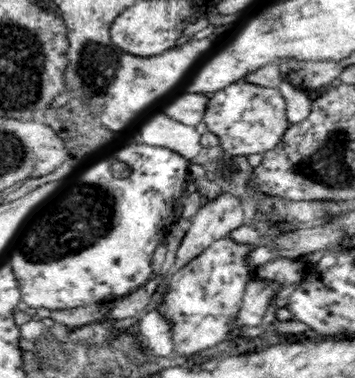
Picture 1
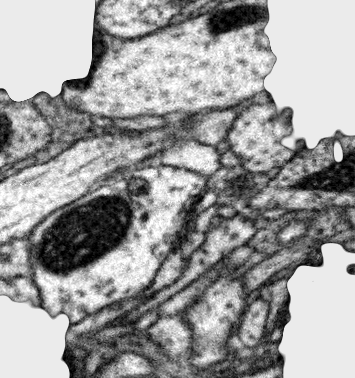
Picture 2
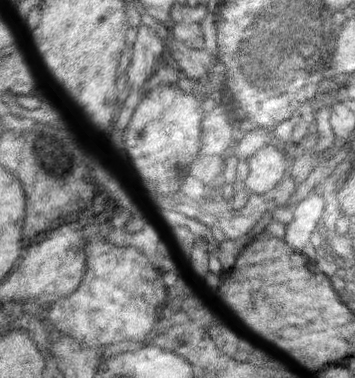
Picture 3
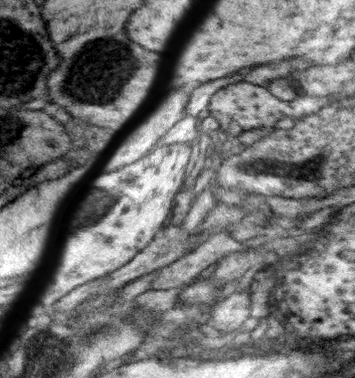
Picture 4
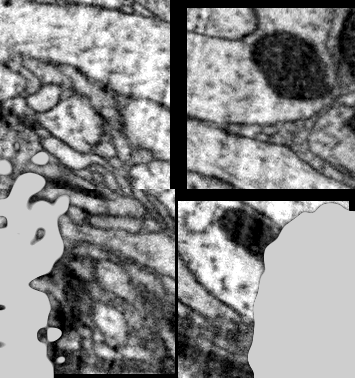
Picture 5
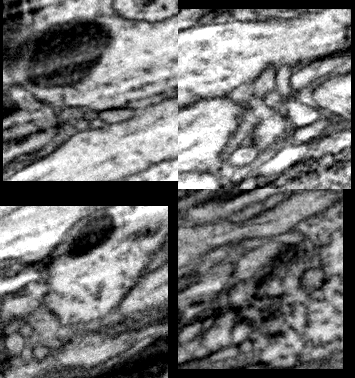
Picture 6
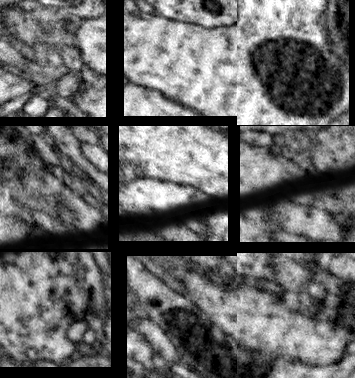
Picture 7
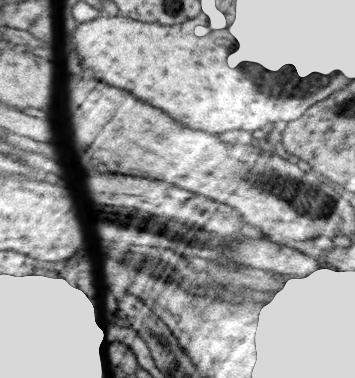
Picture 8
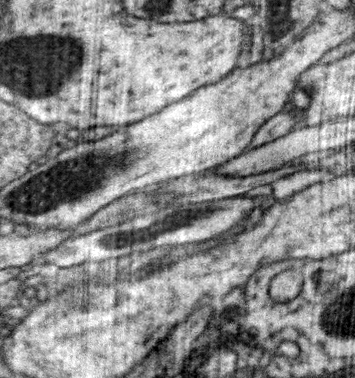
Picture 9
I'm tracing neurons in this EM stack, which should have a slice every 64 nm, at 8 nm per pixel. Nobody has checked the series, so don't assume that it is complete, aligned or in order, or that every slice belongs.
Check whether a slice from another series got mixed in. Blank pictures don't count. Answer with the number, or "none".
3

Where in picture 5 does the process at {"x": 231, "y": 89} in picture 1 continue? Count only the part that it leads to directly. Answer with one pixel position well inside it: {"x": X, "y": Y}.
{"x": 74, "y": 121}

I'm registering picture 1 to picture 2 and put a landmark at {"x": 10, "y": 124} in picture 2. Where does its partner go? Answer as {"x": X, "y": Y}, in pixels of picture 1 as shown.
{"x": 24, "y": 139}

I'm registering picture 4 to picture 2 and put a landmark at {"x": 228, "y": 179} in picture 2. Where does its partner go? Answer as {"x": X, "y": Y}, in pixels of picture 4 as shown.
{"x": 206, "y": 145}

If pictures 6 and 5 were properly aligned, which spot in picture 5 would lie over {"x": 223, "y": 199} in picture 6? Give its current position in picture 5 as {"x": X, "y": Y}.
{"x": 116, "y": 203}

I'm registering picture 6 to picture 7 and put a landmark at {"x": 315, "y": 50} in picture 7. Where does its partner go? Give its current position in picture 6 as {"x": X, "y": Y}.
{"x": 38, "y": 33}

